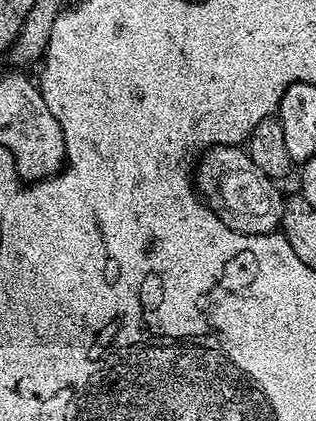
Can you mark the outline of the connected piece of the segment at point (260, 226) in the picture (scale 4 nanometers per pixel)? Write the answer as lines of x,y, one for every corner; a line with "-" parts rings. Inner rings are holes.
212,146
201,151
192,177
202,201
216,212
216,216
220,216
220,220
224,220
224,224
228,224
228,228
241,234
273,234
281,227
284,194
278,191
279,183
260,172
242,146

